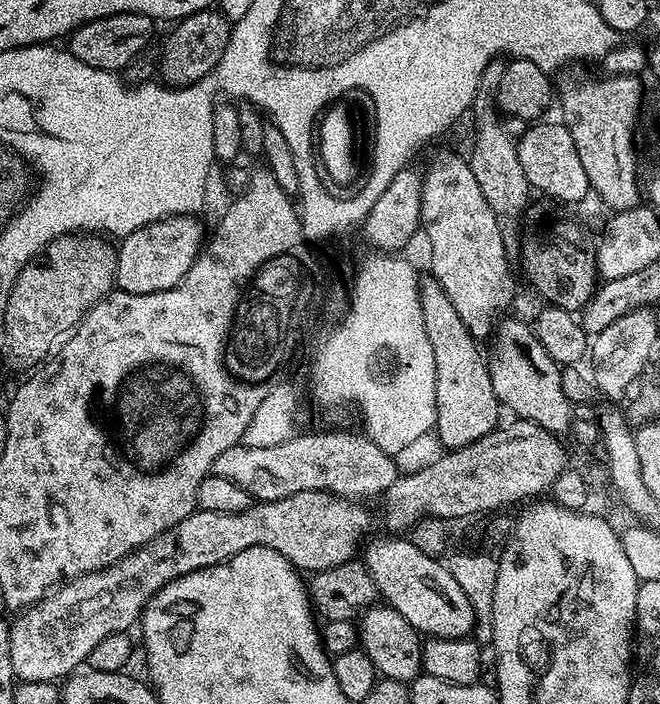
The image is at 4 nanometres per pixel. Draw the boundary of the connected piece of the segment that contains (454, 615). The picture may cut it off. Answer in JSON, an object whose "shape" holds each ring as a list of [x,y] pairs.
{"shape":[[[388,534],[385,540],[370,540],[367,541],[368,549],[367,544],[363,549],[362,561],[376,583],[383,603],[398,610],[417,632],[437,640],[459,640],[475,629],[474,606],[454,580],[447,563],[427,556],[410,539],[396,534]]]}

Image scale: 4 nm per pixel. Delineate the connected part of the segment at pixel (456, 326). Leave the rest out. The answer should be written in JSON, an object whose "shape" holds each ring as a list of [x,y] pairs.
{"shape":[[[430,274],[419,277],[422,326],[426,326],[426,338],[430,338],[430,350],[434,350],[434,398],[436,399],[436,427],[434,436],[440,439],[441,449],[465,448],[478,438],[497,431],[501,423],[502,405],[494,394],[494,382],[490,378],[490,364],[480,353],[477,337],[466,330],[462,318],[454,310],[454,302],[446,298],[446,290],[438,286]]]}

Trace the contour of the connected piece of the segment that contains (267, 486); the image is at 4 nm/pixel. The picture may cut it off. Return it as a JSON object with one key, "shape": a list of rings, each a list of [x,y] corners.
{"shape":[[[308,432],[292,436],[278,446],[249,448],[238,443],[218,454],[212,467],[215,475],[230,478],[257,501],[281,500],[290,494],[332,492],[348,500],[369,502],[383,497],[396,480],[397,461],[369,440],[367,435],[351,436],[348,432]]]}

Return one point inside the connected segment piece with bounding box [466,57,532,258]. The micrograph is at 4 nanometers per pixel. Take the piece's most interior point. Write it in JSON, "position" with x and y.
{"position":[493,158]}

